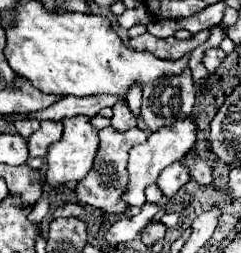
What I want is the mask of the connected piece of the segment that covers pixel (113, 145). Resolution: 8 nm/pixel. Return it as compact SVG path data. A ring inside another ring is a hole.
M111 126L99 130L99 150L95 156L95 164L91 168L91 172L87 174L85 180L81 180L75 188L75 196L81 204L89 204L93 208L103 210L105 214L119 214L125 212L127 206L125 202L121 202L121 194L125 192L127 186L127 170L125 170L125 162L127 162L127 152L135 146L147 140L147 132L133 128L133 130L125 130L125 132L117 132Z

